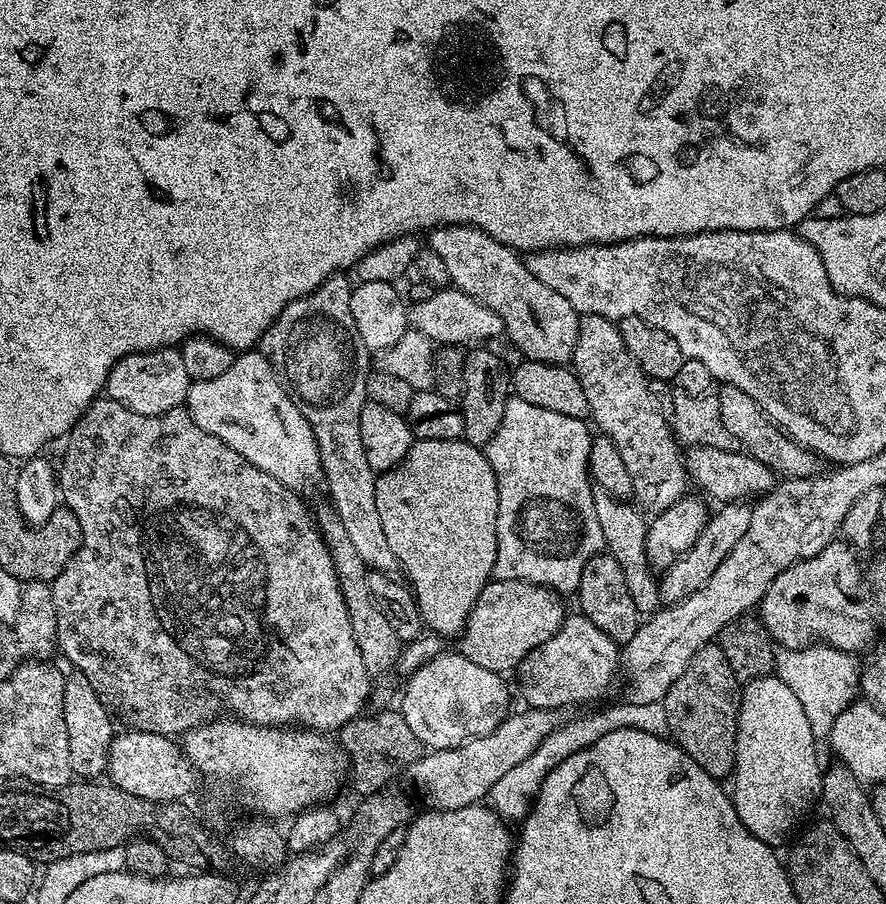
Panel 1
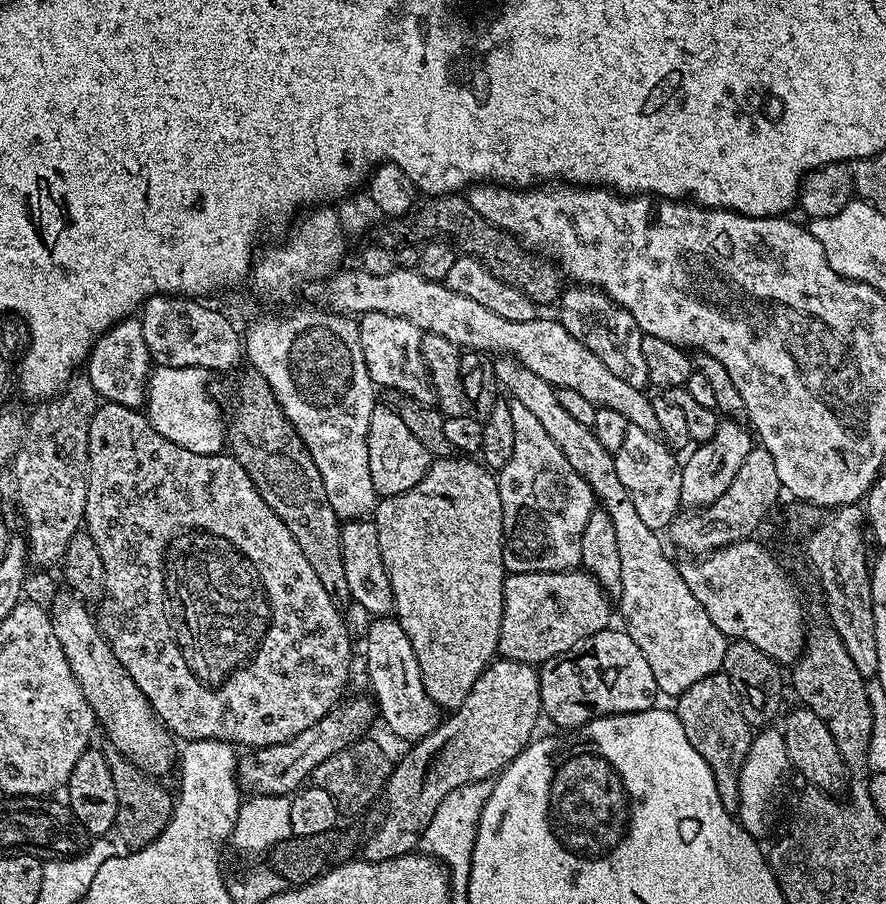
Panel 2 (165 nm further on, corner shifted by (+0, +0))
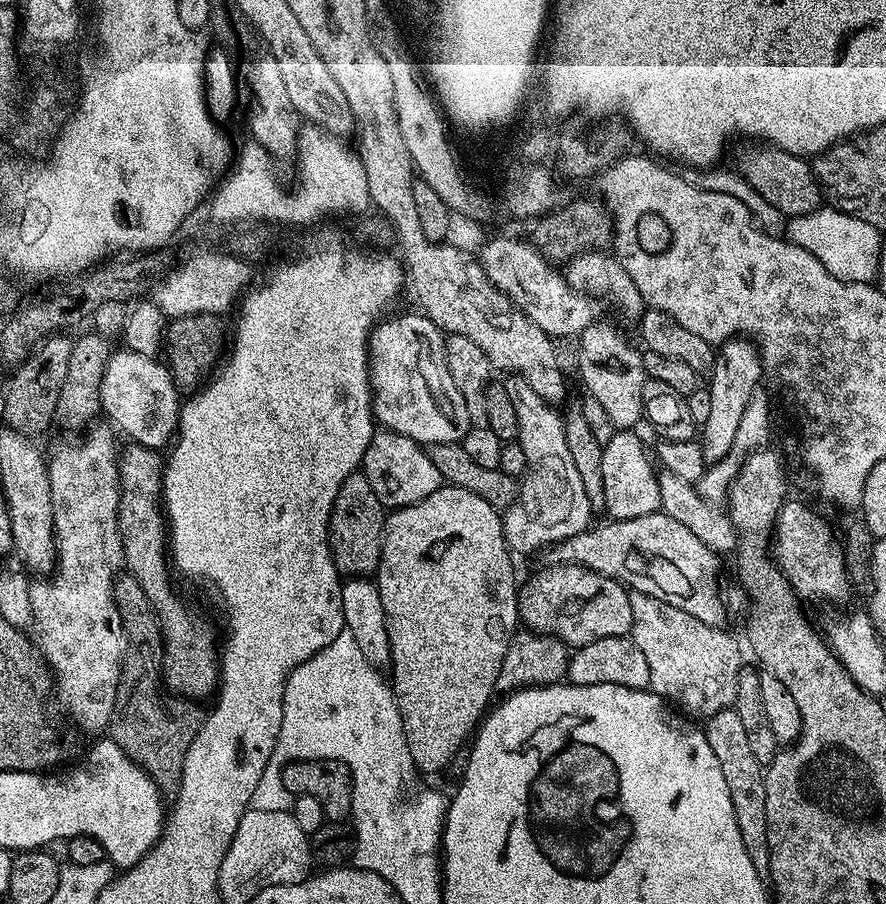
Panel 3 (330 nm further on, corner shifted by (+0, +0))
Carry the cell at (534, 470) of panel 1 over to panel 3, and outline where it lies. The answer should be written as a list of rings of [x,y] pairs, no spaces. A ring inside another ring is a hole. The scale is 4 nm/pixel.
[[[515,374],[503,381],[514,410],[518,410],[518,443],[526,454],[526,470],[518,484],[516,501],[503,513],[504,541],[513,553],[547,550],[564,540],[573,540],[593,523],[594,509],[582,486],[582,478],[566,446],[564,418],[553,405],[534,394],[530,386]]]

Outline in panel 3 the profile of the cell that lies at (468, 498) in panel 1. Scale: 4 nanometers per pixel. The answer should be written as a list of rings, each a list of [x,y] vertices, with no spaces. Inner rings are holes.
[[[442,486],[422,502],[387,513],[374,583],[382,598],[392,655],[390,687],[402,714],[406,746],[410,746],[417,773],[442,771],[459,754],[460,747],[469,743],[493,703],[492,695],[497,695],[498,674],[520,618],[512,559],[513,553],[504,541],[501,513],[470,490]]]

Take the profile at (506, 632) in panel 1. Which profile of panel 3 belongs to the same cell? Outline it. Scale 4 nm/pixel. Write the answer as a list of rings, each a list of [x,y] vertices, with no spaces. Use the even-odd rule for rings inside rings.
[[[564,564],[557,566],[546,566],[545,569],[538,573],[537,576],[532,576],[528,580],[528,585],[521,587],[518,592],[520,601],[520,618],[519,623],[523,625],[529,632],[540,632],[544,636],[553,636],[558,638],[564,644],[568,645],[569,649],[575,650],[586,646],[590,642],[598,642],[598,638],[618,638],[619,636],[628,636],[632,630],[632,615],[630,614],[630,592],[625,585],[618,580],[611,580],[597,572],[591,572],[589,568],[580,568],[577,564]]]

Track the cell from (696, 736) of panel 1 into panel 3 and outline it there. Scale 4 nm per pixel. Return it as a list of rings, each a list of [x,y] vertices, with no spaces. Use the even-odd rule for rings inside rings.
[[[735,707],[724,708],[718,714],[707,717],[703,730],[706,742],[710,742],[710,750],[714,750],[714,758],[718,758],[718,770],[722,770],[722,778],[726,778],[726,787],[730,789],[730,802],[734,802],[734,818],[742,834],[742,846],[746,846],[746,854],[750,854],[754,870],[758,870],[760,877],[768,882],[770,854],[766,838],[765,765],[760,764],[750,751],[746,726],[742,726],[742,718],[738,718]]]

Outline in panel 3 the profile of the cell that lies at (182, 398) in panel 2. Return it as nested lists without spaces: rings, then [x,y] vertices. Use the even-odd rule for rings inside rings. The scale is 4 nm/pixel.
[[[113,351],[109,355],[100,379],[100,406],[103,415],[108,415],[107,423],[117,433],[125,432],[129,441],[144,448],[163,449],[163,444],[167,445],[178,432],[181,393],[172,379],[172,373],[161,361],[159,364],[158,359],[146,354],[121,351]]]

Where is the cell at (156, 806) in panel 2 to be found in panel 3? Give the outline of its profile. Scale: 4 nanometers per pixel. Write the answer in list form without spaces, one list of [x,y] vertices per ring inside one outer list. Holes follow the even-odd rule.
[[[128,610],[121,611],[124,632],[128,635],[130,654],[120,669],[120,685],[112,722],[106,732],[111,740],[156,783],[165,797],[175,798],[182,786],[186,750],[202,726],[201,705],[189,702],[162,686],[162,669],[166,659],[164,633],[159,627],[143,624]]]

